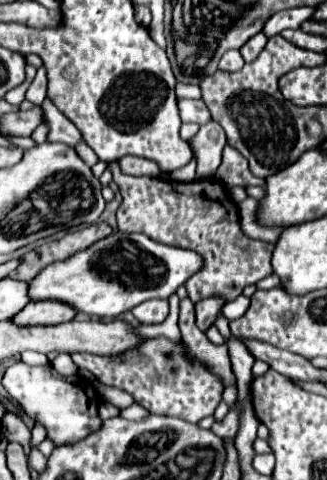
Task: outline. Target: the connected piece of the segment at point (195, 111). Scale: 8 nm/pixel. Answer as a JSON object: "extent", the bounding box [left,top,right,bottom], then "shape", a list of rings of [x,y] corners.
{"extent":[177,99,211,125],"shape":[[[179,99],[177,105],[179,105],[179,113],[181,113],[183,123],[205,125],[211,121],[211,113],[201,99]]]}

